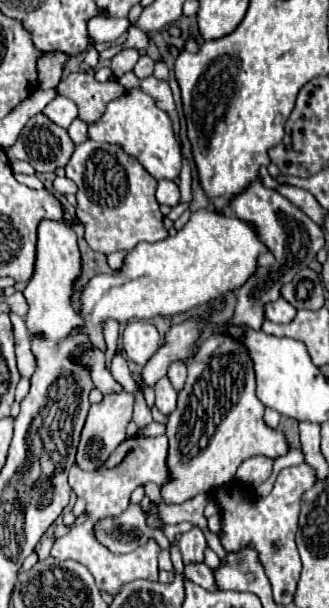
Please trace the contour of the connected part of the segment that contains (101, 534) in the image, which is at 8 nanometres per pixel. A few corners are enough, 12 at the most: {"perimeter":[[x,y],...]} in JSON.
{"perimeter":[[155,502],[149,512],[131,504],[119,516],[97,520],[93,534],[115,554],[131,552],[153,538],[169,548]]}

